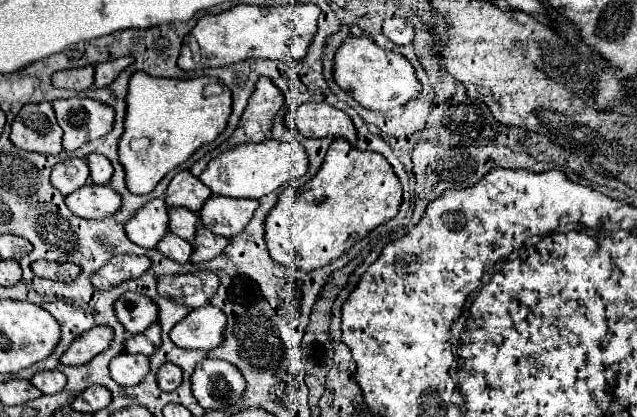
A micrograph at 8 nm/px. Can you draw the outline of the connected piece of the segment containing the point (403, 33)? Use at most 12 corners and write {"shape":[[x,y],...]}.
{"shape":[[387,19],[381,33],[395,45],[413,41],[413,23]]}

